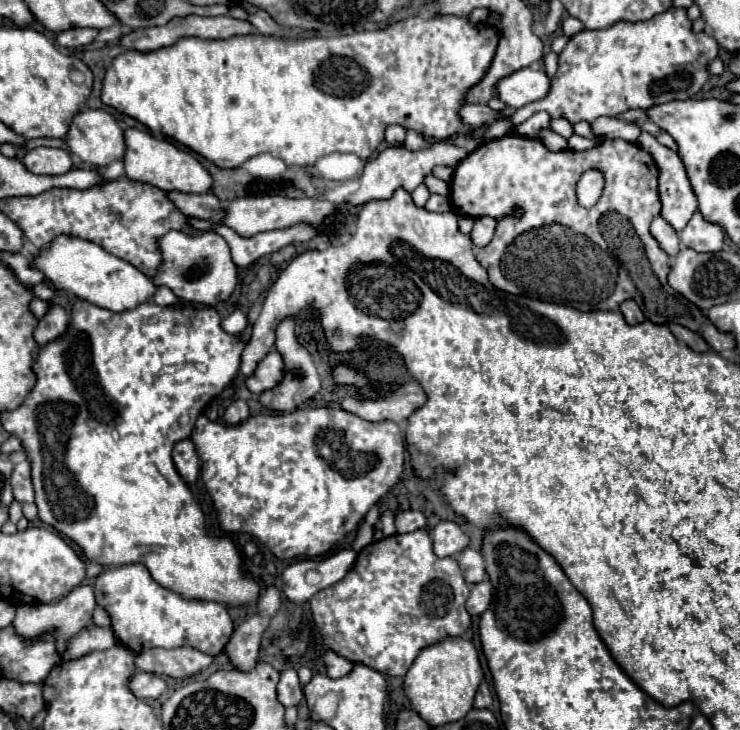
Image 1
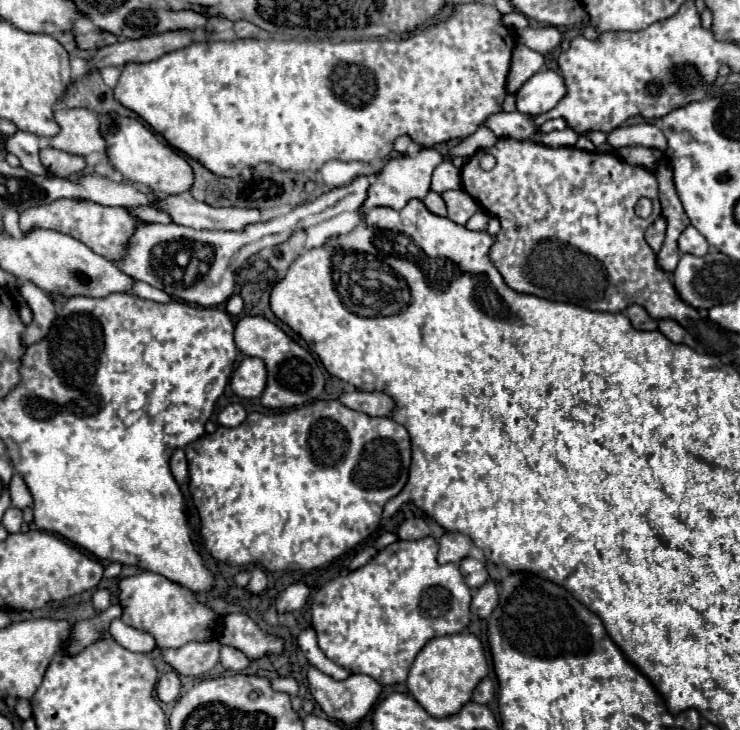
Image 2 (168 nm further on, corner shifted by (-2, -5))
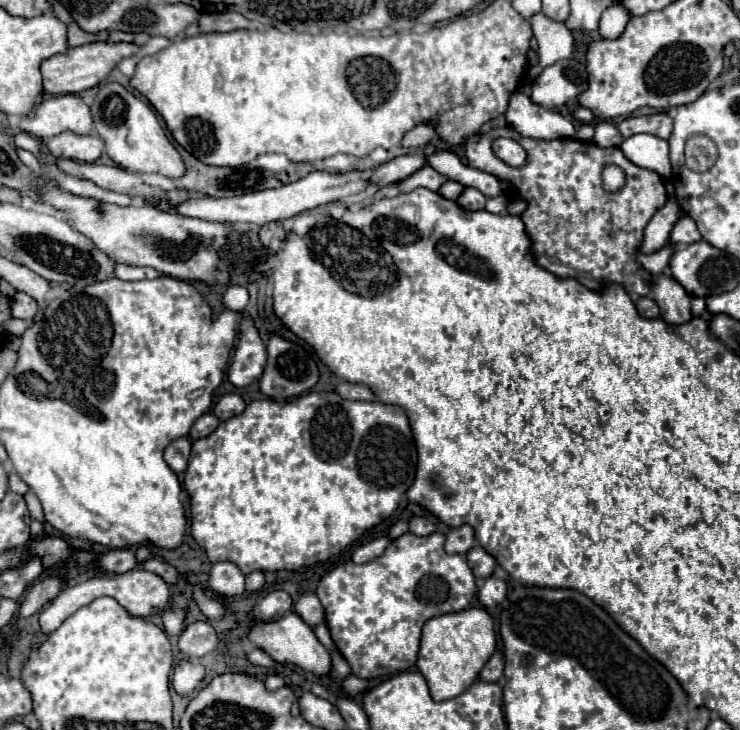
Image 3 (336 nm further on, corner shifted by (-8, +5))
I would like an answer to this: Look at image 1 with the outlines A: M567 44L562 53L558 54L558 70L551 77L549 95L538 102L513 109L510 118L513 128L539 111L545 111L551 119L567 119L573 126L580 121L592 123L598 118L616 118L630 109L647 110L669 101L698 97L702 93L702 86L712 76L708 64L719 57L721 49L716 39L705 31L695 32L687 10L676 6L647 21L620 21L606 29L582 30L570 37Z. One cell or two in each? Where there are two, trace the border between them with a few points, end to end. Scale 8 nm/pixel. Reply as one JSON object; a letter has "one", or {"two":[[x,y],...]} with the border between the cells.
{"A":"one"}

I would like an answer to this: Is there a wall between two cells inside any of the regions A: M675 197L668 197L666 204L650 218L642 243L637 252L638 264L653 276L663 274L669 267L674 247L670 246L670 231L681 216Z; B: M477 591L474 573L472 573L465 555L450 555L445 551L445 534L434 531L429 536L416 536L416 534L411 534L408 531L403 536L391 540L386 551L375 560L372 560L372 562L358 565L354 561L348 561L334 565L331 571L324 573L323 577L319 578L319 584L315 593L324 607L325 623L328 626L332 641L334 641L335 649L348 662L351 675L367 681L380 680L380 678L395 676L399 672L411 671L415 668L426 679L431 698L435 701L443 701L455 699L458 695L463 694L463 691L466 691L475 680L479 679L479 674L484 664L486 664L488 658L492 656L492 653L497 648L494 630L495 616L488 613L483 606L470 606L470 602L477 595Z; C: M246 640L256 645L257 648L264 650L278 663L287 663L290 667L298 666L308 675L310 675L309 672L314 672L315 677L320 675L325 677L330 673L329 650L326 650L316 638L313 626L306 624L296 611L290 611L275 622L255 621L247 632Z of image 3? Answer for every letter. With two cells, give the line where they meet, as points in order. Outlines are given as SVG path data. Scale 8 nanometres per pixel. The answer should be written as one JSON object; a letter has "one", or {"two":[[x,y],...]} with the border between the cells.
{"A":{"two":[[668,243],[652,253],[638,251]]},"B":{"two":[[469,606],[431,617],[421,627],[415,667]]},"C":"one"}

